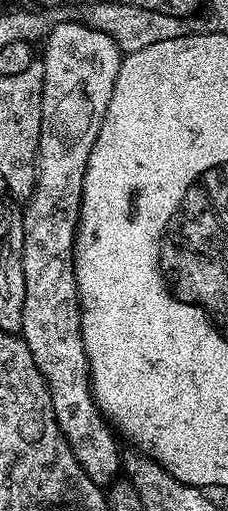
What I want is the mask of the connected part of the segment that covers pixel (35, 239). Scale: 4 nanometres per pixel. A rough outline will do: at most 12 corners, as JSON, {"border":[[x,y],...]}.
{"border":[[79,19],[41,49],[21,336],[77,463],[120,476],[91,394],[75,234],[121,54]]}

